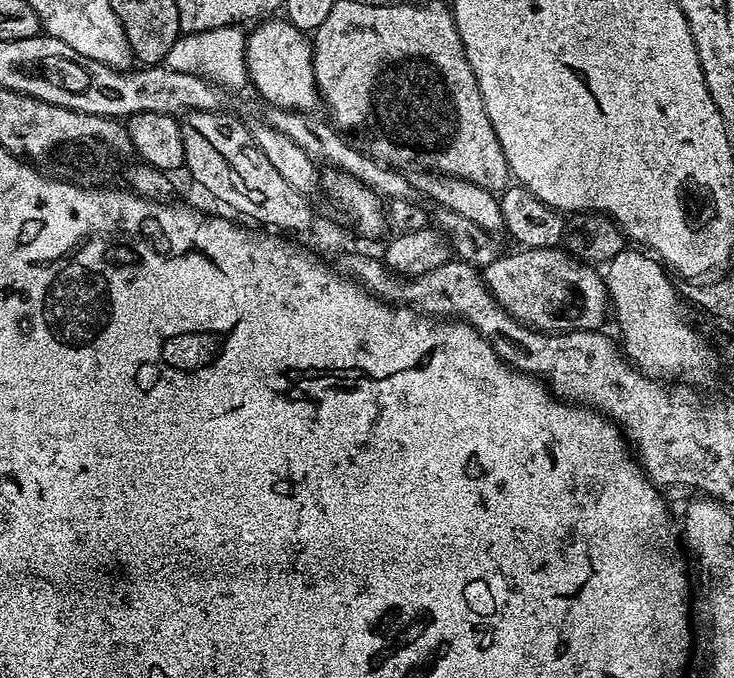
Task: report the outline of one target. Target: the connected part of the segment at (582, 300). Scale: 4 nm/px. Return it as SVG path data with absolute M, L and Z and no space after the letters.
M563 247L520 248L509 254L502 254L490 266L482 270L484 284L490 294L509 312L519 324L535 328L537 332L595 332L601 327L604 316L609 315L608 288L603 275L593 265L577 260Z

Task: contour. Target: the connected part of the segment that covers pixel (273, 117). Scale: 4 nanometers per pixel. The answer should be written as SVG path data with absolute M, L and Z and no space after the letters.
M269 107L267 111L266 123L274 130L286 134L286 138L298 142L298 146L302 146L302 150L306 150L306 154L311 156L314 161L322 162L322 160L325 160L323 162L325 165L339 168L341 172L358 178L358 182L370 186L385 201L417 199L416 185L411 179L406 180L402 176L404 174L401 171L395 170L385 165L382 161L368 155L367 152L357 147L355 143L345 139L331 123L328 123L326 120L325 122L319 120L316 114L291 112L289 108L274 107Z

